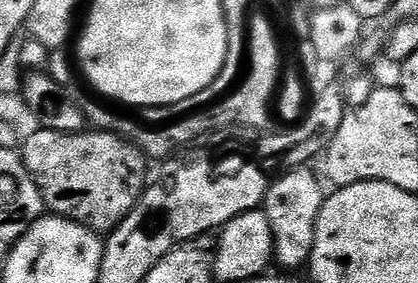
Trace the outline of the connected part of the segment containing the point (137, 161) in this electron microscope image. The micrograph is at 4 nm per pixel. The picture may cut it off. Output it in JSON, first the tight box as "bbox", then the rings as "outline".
{"bbox":[20,129,148,235],"outline":[[[39,129],[36,135],[21,142],[20,156],[28,175],[36,183],[43,206],[55,217],[67,217],[99,235],[110,234],[136,207],[136,203],[148,184],[147,158],[133,144],[125,145],[123,138],[109,131],[83,131],[61,133],[51,129]]]}

